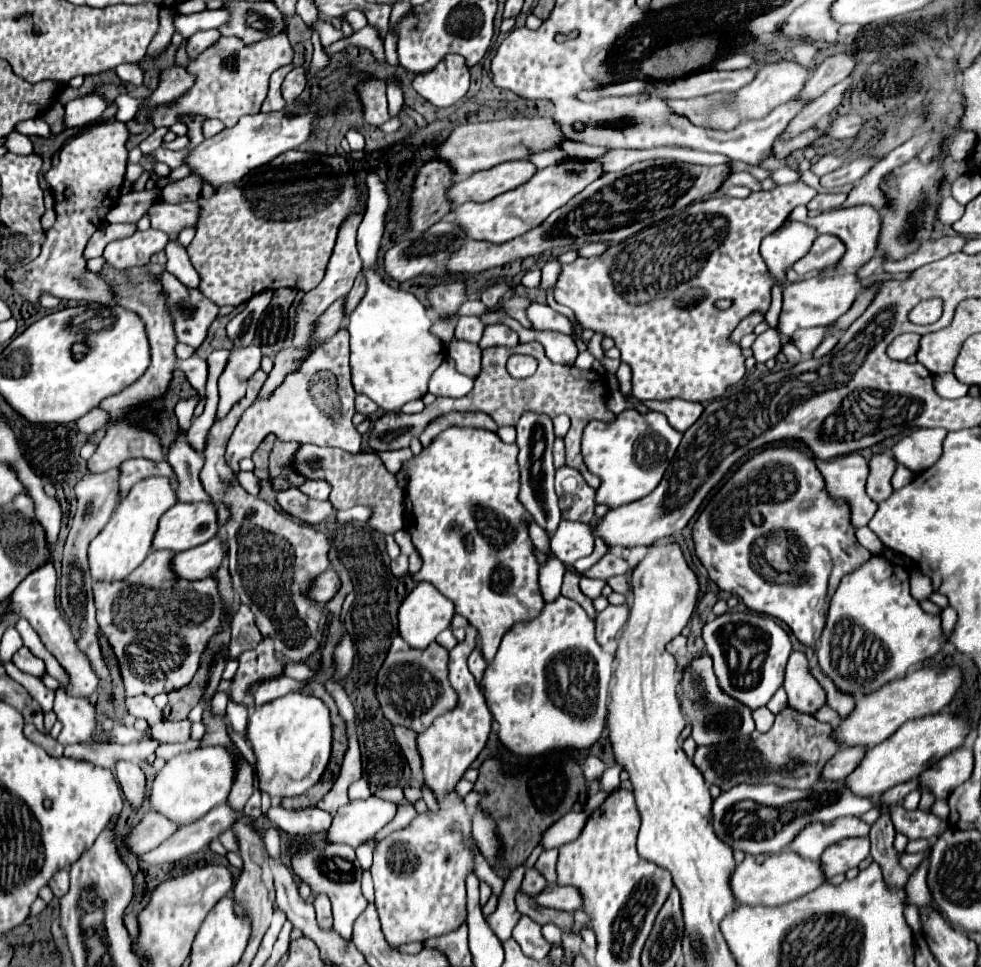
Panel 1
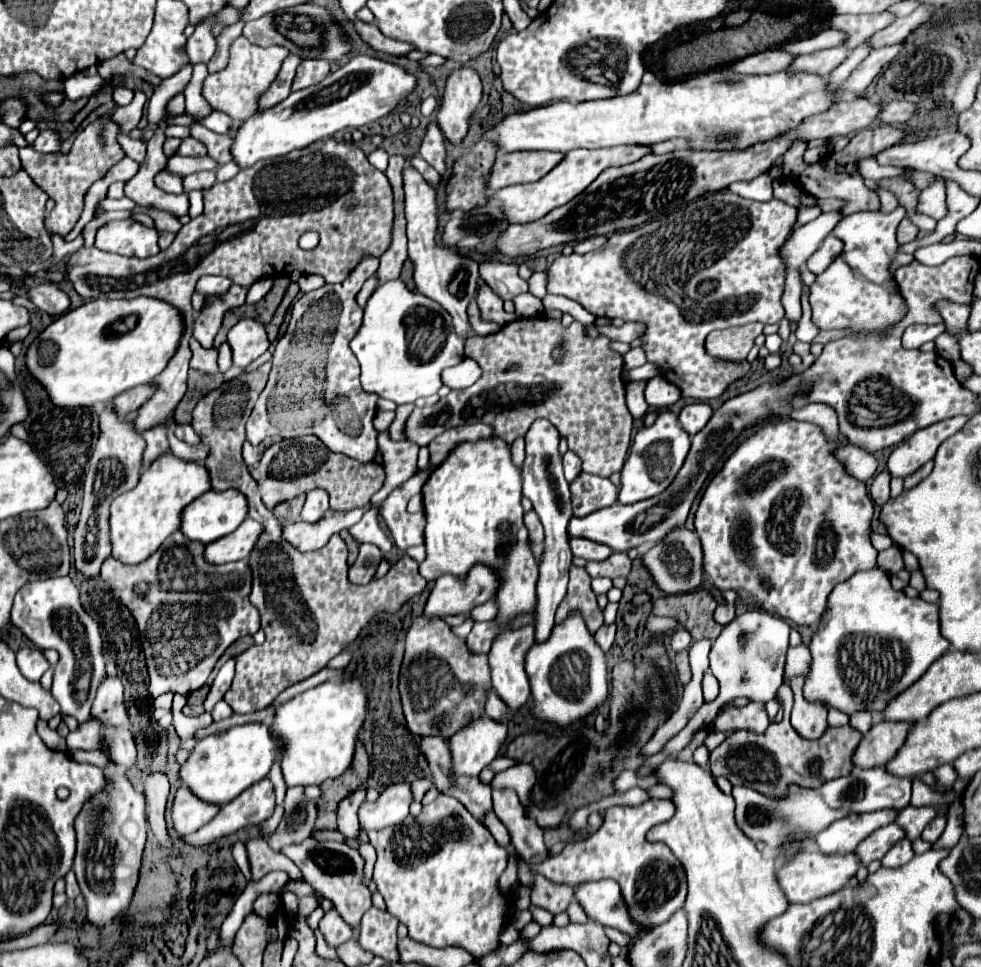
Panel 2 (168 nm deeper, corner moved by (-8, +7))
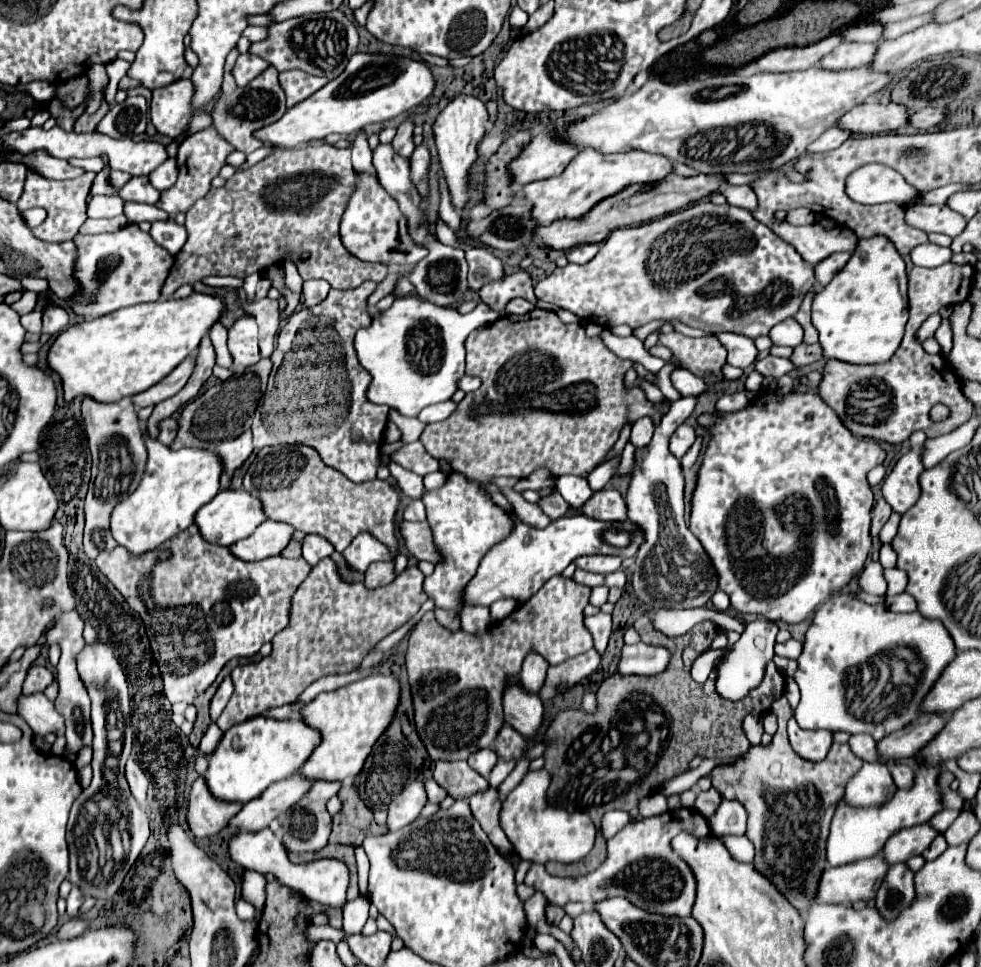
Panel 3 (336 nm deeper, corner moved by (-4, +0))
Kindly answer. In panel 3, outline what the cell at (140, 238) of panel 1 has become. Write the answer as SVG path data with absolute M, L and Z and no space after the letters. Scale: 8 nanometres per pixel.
M126 225L114 233L100 235L76 235L76 261L74 279L78 293L68 299L72 313L84 319L96 319L108 315L120 307L150 303L160 299L160 289L174 265L174 255L154 243L150 233L140 231L138 225Z

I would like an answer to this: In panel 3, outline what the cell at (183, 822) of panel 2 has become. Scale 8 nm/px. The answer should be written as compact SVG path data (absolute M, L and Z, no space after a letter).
M198 777L192 785L190 805L188 805L188 825L196 837L210 837L228 827L234 813L242 809L242 803L230 803L216 799L204 777Z

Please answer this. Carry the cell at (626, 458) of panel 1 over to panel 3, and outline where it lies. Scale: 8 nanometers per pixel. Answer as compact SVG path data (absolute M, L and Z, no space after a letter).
M682 397L672 403L672 415L662 417L662 425L654 431L652 443L646 449L636 451L636 467L626 495L628 519L644 531L644 543L636 553L632 587L634 595L654 609L706 607L718 591L716 569L702 543L686 527L682 467L668 449L670 435L688 419L696 407L696 401L698 397Z

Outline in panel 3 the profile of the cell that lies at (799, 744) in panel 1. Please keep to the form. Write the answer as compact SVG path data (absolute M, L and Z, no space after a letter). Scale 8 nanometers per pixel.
M784 695L772 703L772 713L776 713L778 717L778 731L772 737L772 743L768 747L762 747L762 745L750 747L746 757L736 761L734 765L716 767L712 773L712 787L722 795L722 799L742 801L742 805L748 811L746 837L756 847L754 869L760 875L764 875L800 911L802 917L806 917L808 907L816 901L818 883L820 883L822 871L826 869L826 839L828 839L830 819L834 815L836 805L844 797L848 779L862 767L864 761L858 759L846 743L844 745L834 743L826 761L820 761L820 763L804 761L802 757L794 753L786 735L786 725L788 725L788 719L792 717L792 707Z

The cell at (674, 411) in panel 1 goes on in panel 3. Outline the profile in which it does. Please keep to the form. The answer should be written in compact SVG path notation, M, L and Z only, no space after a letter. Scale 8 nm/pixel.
M680 425L674 433L672 433L672 437L670 437L670 453L674 455L674 457L684 457L686 455L686 451L692 447L692 443L694 443L694 439L696 439L696 435L694 435L694 429L690 427L690 425Z

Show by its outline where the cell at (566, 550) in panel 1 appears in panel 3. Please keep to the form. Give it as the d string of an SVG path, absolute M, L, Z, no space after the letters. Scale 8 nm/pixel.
M586 555L580 557L578 561L574 561L576 567L590 571L590 573L600 573L600 575L608 575L620 569L622 559L620 557L606 557L606 555Z

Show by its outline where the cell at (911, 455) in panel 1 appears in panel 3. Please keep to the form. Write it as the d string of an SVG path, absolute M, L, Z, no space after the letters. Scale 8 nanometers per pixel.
M922 431L910 435L910 453L906 453L892 473L882 483L882 495L890 503L892 511L904 515L920 497L920 485L918 477L924 471L924 465L920 461L920 453L926 441L926 435Z

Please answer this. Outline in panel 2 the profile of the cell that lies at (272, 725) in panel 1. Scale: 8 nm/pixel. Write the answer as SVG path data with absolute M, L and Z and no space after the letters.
M358 680L348 682L324 682L312 690L306 690L280 708L276 708L274 720L270 724L270 734L280 742L280 768L286 780L286 786L320 786L328 778L338 778L352 762L354 756L354 742L358 736L358 730L364 722L364 704L366 694Z

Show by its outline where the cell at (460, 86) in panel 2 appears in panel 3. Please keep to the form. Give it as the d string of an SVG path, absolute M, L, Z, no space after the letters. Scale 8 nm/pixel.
M458 95L452 103L448 103L448 107L438 115L438 119L434 123L436 147L440 153L444 179L446 179L446 185L448 185L448 191L452 197L452 205L456 211L462 211L470 201L468 175L470 175L472 165L478 159L476 147L486 133L486 123L488 123L488 111L486 111L484 103L476 97L466 97L466 95Z

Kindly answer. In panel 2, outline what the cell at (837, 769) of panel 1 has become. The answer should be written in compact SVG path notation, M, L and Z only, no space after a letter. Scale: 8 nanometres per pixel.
M878 722L860 740L852 754L852 762L858 768L878 768L884 766L896 750L902 746L910 724L906 722Z

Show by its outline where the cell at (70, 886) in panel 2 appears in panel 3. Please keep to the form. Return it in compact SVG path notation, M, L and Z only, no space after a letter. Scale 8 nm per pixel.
M74 885L72 887L72 891L70 891L70 895L68 895L68 899L66 899L66 903L68 903L68 915L70 917L76 917L78 913L80 913L80 907L82 907L82 903L84 903L84 893Z

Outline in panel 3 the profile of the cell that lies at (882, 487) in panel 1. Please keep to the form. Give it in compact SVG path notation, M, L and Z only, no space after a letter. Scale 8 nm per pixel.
M880 499L880 501L876 503L876 507L874 507L874 511L872 511L872 531L870 531L870 533L872 533L874 537L880 533L880 529L882 529L884 523L888 521L890 513L892 513L890 505L888 505L884 499Z

